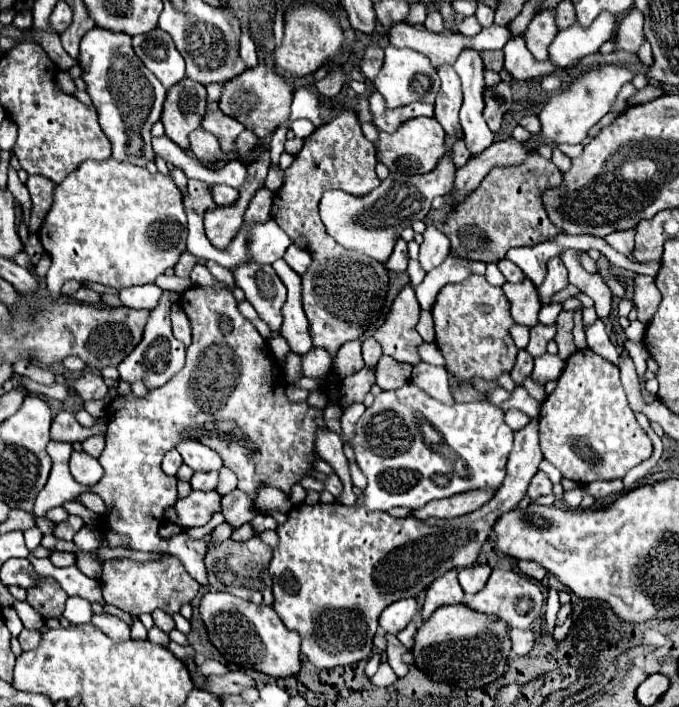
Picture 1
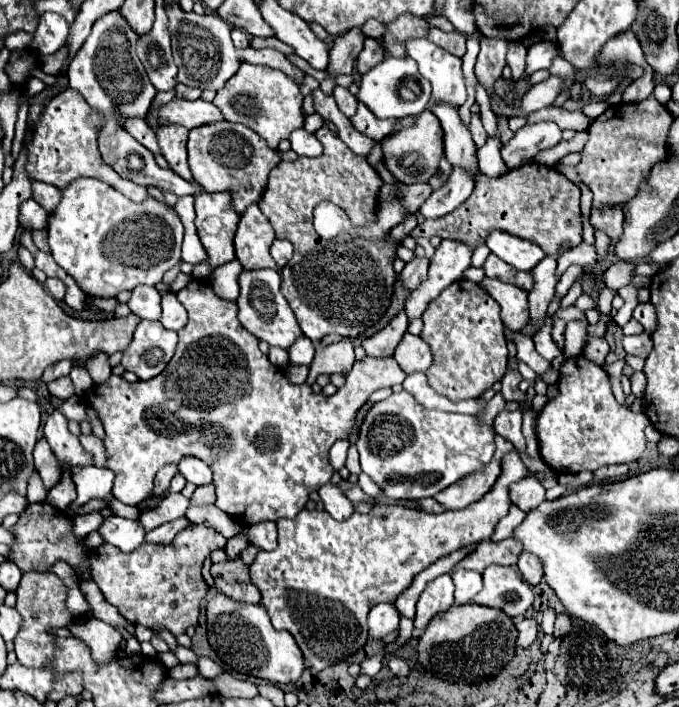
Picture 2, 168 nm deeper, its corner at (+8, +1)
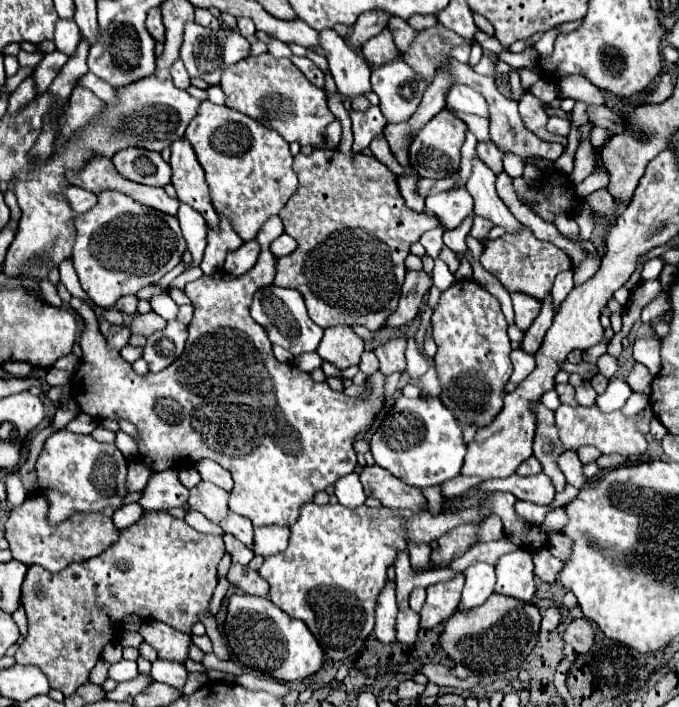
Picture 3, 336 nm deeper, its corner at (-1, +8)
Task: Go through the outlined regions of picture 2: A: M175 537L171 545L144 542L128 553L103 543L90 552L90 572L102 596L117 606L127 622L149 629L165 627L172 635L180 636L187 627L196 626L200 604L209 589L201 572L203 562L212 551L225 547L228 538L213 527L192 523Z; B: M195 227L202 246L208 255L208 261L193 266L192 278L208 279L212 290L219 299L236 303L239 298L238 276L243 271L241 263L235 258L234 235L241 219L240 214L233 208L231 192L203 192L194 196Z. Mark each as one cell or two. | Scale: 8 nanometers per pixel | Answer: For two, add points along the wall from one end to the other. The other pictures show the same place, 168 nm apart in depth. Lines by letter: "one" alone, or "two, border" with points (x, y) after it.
A: one
B: two, border (234, 258), (218, 265), (208, 278)

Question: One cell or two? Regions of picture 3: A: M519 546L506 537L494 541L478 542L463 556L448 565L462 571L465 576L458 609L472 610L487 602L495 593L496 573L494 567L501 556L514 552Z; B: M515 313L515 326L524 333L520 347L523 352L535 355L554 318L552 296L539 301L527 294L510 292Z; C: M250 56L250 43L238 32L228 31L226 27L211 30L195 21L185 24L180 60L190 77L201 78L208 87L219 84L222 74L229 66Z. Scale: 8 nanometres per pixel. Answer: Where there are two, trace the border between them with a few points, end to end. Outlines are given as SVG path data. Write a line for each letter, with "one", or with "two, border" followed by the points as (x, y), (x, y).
A: two, border (494, 566), (478, 561), (473, 562), (463, 572)
B: two, border (542, 301), (536, 318), (524, 333)
C: one

